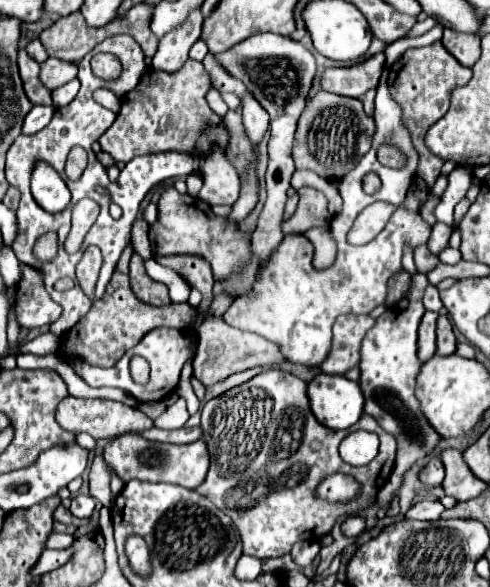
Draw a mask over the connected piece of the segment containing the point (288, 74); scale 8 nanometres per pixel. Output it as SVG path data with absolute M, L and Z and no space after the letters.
M254 34L246 42L240 42L240 46L232 46L232 50L226 50L224 54L216 54L216 60L234 78L240 78L240 82L246 84L250 94L270 114L272 136L268 142L270 162L266 170L268 200L264 204L264 210L260 212L258 226L252 232L252 250L258 256L258 264L264 264L284 238L280 224L282 224L282 212L286 204L286 192L290 188L290 178L294 174L292 142L294 142L296 122L306 106L306 94L316 74L316 60L300 42L280 34Z

